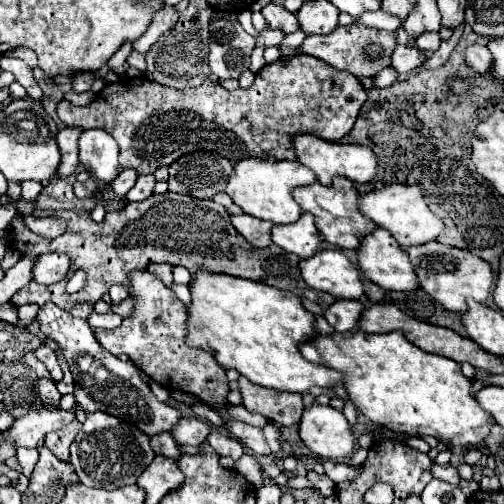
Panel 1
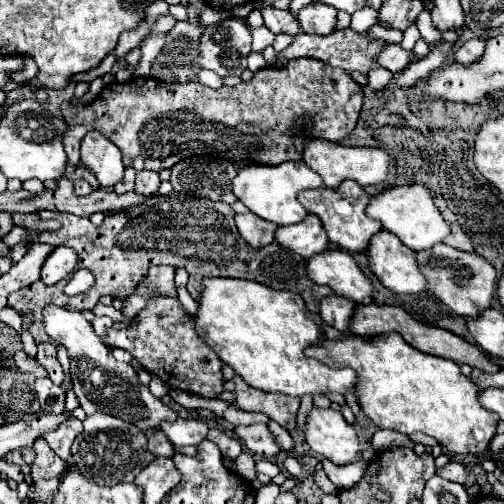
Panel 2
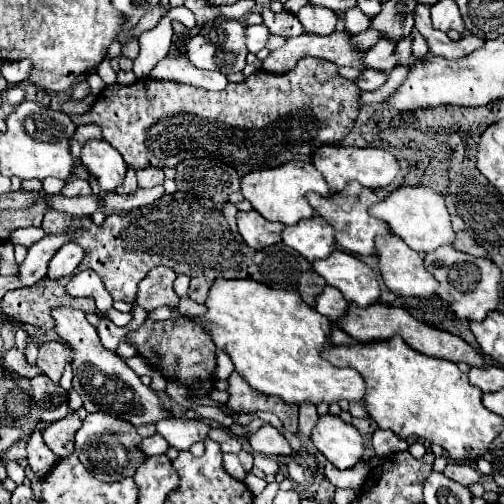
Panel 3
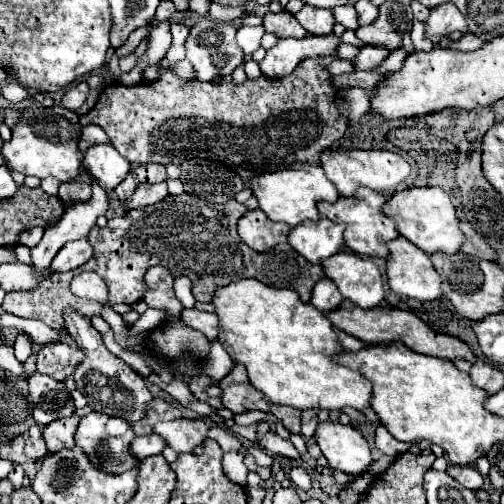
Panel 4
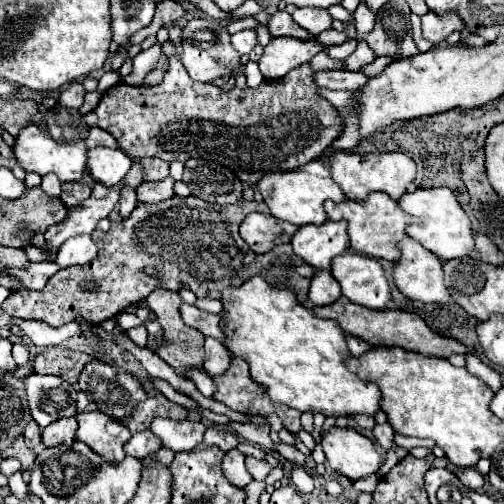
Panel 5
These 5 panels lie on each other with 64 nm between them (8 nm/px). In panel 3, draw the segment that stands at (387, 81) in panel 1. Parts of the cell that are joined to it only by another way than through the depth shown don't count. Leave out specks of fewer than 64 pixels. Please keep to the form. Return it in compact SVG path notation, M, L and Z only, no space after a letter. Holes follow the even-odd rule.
M368 68L368 70L356 80L356 84L358 84L362 90L376 90L376 88L380 88L380 86L386 82L386 78L388 78L386 72L370 70L370 68Z

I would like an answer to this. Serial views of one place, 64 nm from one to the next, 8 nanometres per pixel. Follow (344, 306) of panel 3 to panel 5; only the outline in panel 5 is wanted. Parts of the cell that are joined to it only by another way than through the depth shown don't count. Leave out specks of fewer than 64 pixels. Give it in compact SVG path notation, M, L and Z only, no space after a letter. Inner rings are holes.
M318 270L310 286L310 302L314 306L326 306L340 298L340 286L328 270Z

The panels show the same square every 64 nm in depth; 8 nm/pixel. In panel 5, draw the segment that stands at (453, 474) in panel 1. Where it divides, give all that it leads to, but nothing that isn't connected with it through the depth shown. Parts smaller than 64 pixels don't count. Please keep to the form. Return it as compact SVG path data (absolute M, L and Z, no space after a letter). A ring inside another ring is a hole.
M464 468L464 470L456 470L456 476L460 478L460 482L470 488L470 490L476 490L484 484L484 478L482 474L476 470L476 468Z

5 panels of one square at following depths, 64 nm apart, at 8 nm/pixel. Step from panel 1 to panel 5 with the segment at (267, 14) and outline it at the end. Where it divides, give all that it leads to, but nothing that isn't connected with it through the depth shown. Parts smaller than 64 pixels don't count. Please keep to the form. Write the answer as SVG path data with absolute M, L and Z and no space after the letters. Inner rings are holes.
M278 10L276 14L272 14L266 26L268 26L268 30L270 30L270 34L272 34L274 38L278 38L278 36L292 36L292 38L298 38L298 40L308 40L308 38L312 38L304 28L300 28L300 26L292 20L292 16L290 16L286 10Z

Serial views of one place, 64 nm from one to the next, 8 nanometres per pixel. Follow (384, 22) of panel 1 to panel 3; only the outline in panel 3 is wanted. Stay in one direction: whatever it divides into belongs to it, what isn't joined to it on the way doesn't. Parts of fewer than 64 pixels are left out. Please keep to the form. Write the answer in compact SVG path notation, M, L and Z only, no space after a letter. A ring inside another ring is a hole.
M350 8L344 14L344 22L346 22L346 30L352 34L360 34L370 26L370 16L366 16L360 8Z

